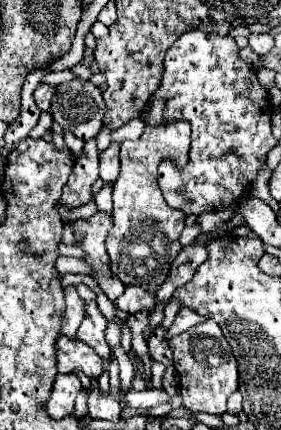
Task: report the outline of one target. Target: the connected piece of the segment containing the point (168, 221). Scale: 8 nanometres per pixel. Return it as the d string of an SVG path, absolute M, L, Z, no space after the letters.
M170 121L160 125L144 125L144 133L138 141L120 143L120 177L112 191L112 221L114 227L106 239L106 251L110 255L110 269L124 285L140 285L146 291L160 289L162 281L168 277L168 269L174 257L180 253L178 237L184 229L186 215L172 209L158 187L156 169L162 159L170 157L178 165L188 161L190 149L190 123Z

